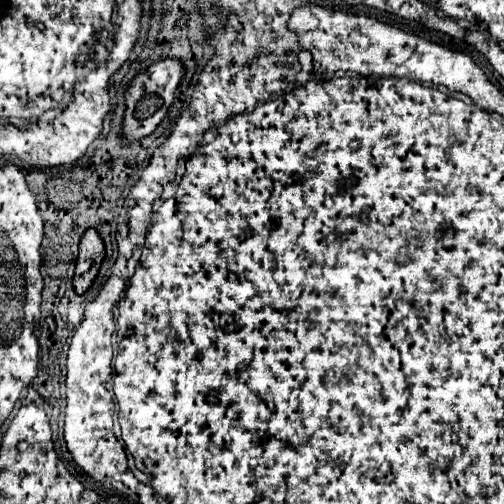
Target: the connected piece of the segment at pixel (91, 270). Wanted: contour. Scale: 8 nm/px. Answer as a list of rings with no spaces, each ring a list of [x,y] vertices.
[[[86,230],[80,240],[80,254],[76,260],[76,272],[72,278],[72,286],[76,294],[84,294],[94,276],[98,274],[98,268],[104,258],[104,244],[96,230]]]

